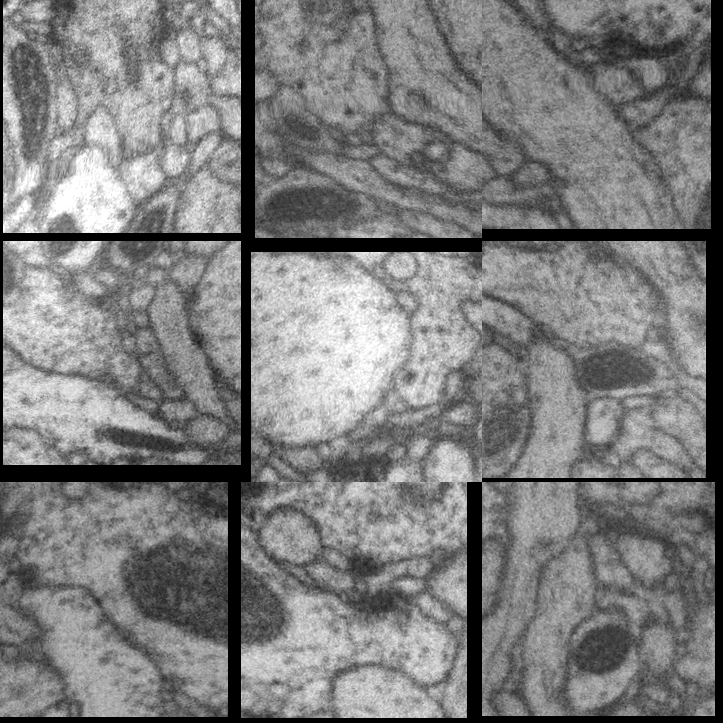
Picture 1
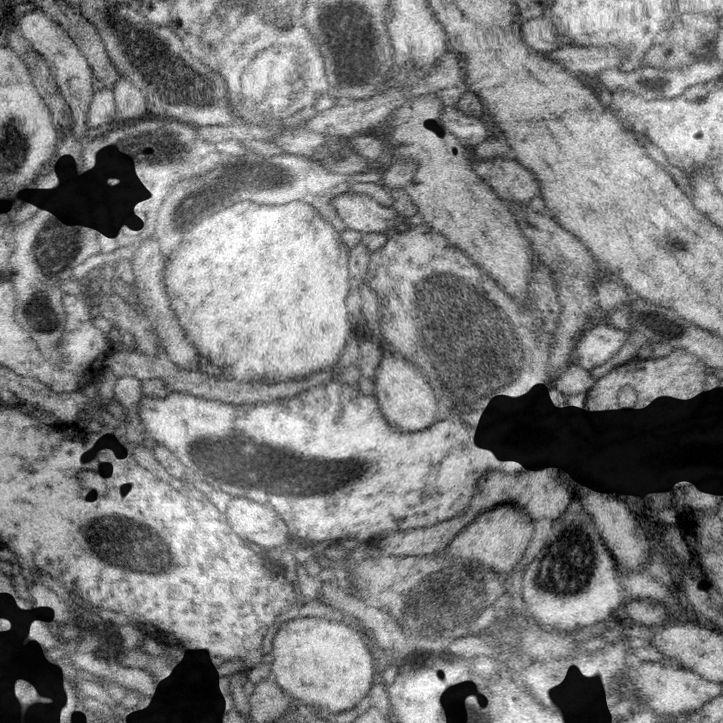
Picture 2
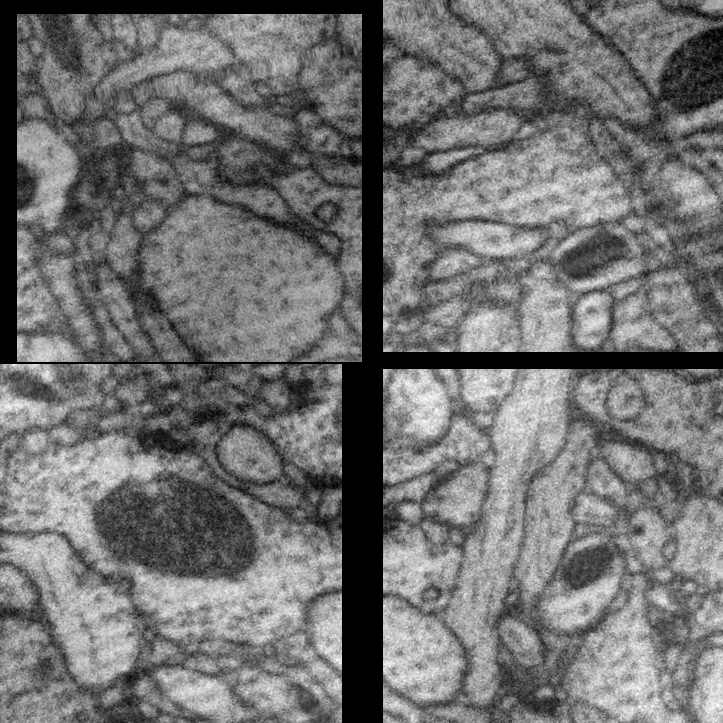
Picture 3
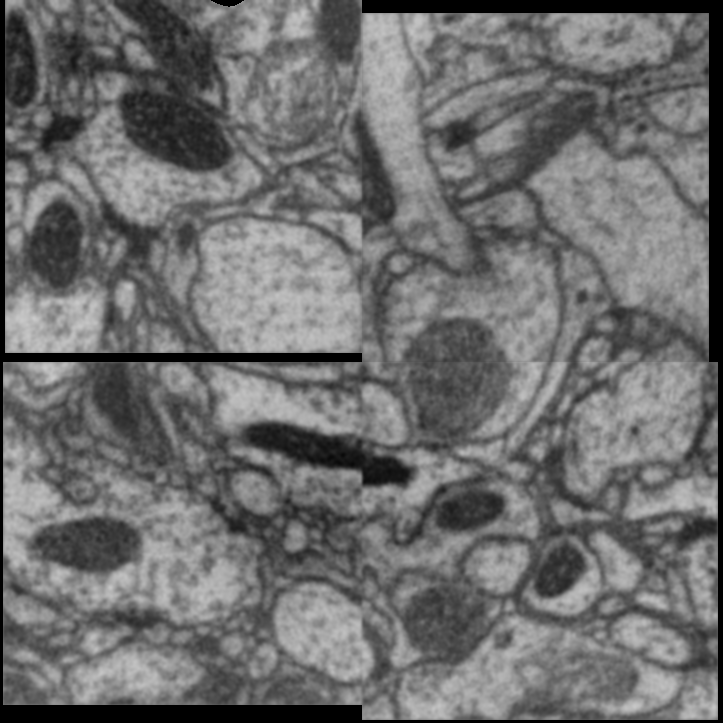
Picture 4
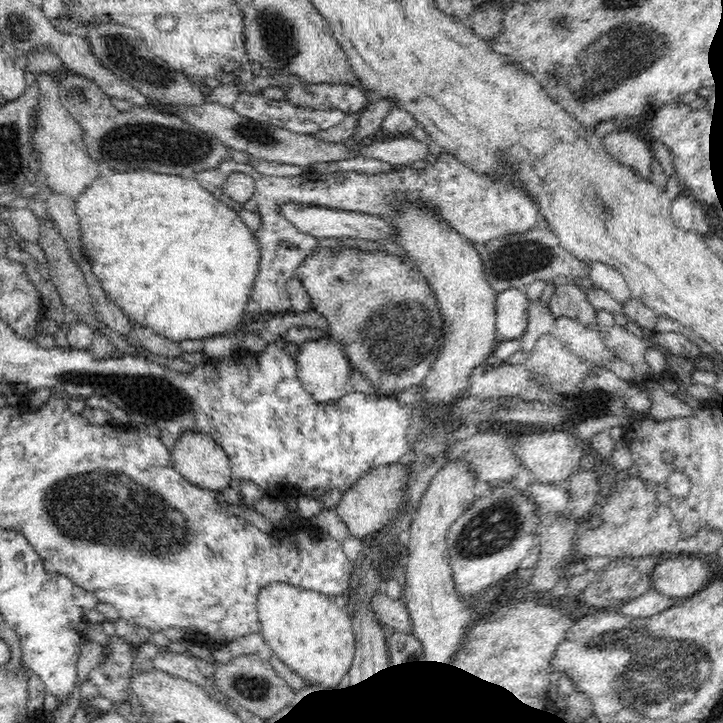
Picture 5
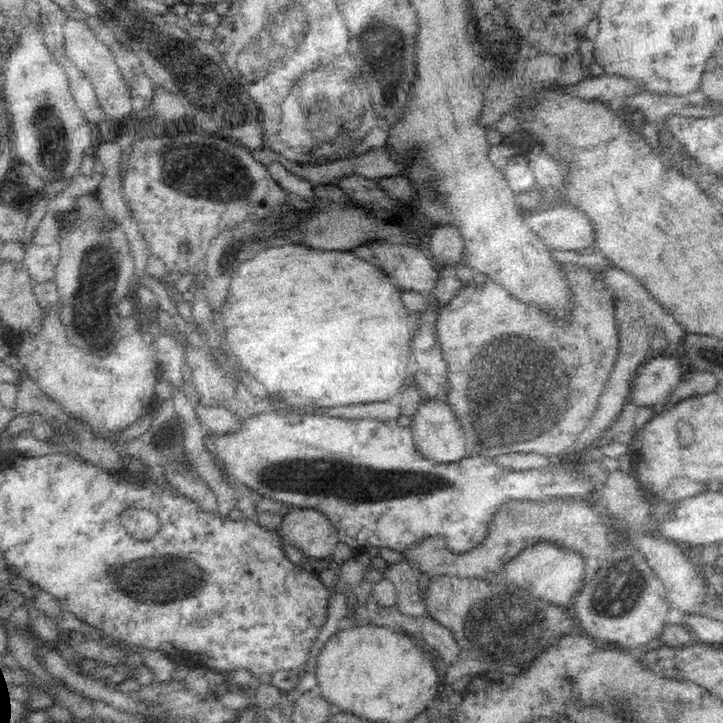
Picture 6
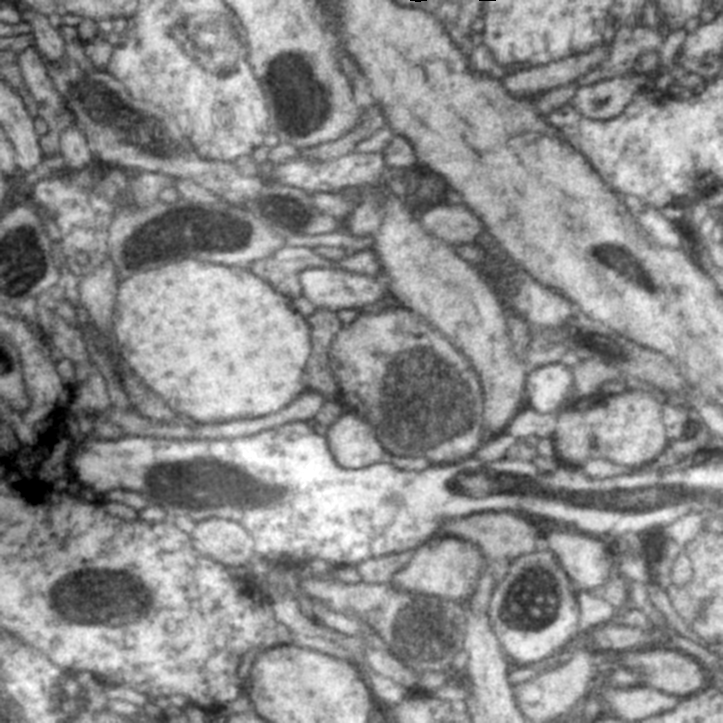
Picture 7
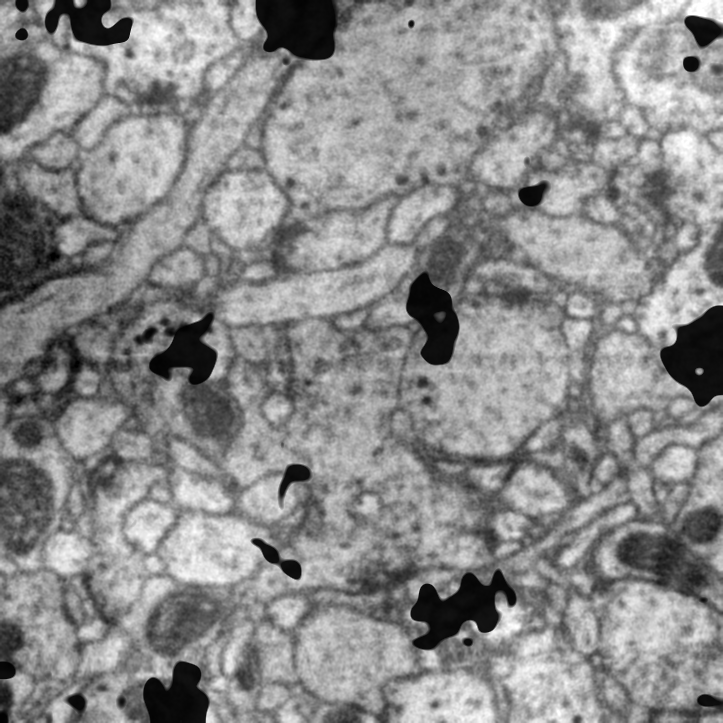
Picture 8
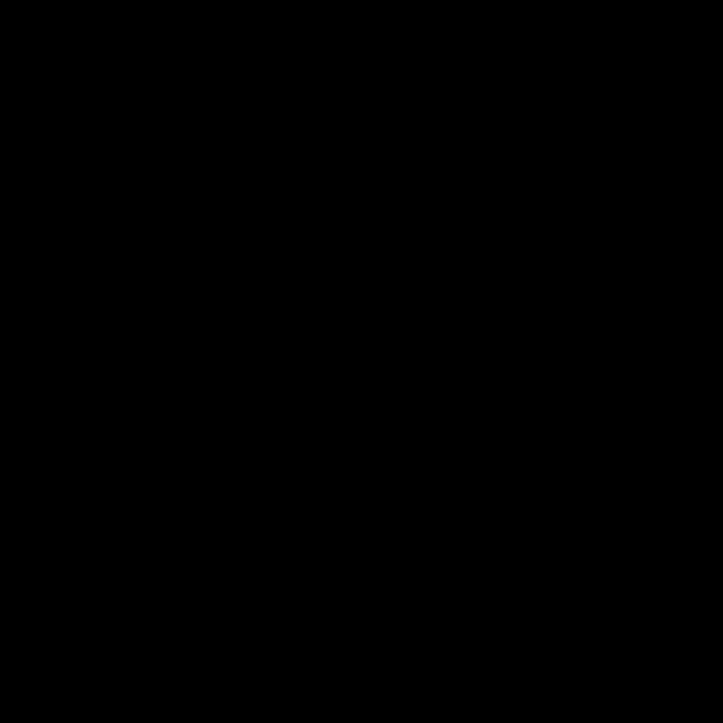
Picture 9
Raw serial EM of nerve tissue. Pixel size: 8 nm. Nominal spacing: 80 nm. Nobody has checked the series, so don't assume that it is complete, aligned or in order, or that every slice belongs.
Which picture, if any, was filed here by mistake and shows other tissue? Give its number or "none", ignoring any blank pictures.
8

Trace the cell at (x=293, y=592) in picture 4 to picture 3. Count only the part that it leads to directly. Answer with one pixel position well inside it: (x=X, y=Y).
(x=416, y=654)

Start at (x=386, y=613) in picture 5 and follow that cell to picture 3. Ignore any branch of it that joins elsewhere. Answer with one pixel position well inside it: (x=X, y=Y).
(x=527, y=645)

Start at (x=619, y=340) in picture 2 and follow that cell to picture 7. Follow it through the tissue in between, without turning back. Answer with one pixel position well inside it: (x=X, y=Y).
(x=546, y=388)

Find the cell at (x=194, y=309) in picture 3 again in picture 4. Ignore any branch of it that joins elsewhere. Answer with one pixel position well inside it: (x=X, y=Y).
(x=275, y=294)

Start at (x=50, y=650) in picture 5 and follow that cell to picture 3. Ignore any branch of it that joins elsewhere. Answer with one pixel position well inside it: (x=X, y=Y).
(x=93, y=622)

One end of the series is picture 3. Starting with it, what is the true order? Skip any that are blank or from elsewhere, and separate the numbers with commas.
3, 1, 5, 7, 2, 6, 4

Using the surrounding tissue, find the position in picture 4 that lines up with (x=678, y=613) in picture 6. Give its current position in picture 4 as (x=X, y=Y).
(x=614, y=587)

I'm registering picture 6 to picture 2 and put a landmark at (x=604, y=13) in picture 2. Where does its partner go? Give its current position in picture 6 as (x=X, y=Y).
(x=649, y=38)

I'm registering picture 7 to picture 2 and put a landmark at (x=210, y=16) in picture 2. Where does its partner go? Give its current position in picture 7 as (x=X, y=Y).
(x=153, y=55)

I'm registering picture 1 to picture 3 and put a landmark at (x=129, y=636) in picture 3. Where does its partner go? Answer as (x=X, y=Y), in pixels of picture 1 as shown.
(x=151, y=696)

